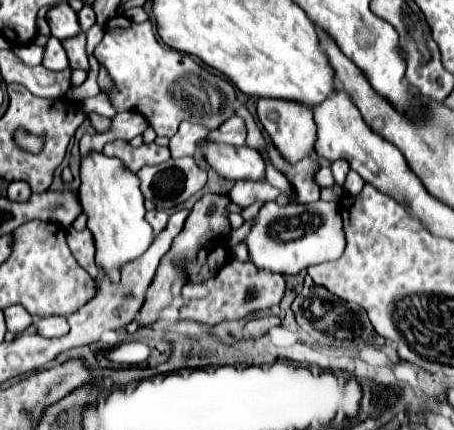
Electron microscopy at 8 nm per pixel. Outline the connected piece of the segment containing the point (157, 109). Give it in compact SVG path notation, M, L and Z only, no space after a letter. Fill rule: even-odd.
M114 16L110 28L104 30L102 42L96 46L94 56L106 66L116 88L110 94L112 104L122 110L138 110L154 126L158 136L172 138L182 120L206 124L210 130L218 128L224 120L234 116L236 94L228 80L202 68L192 56L160 46L152 20L136 24L126 16ZM182 86L192 86L182 88Z

